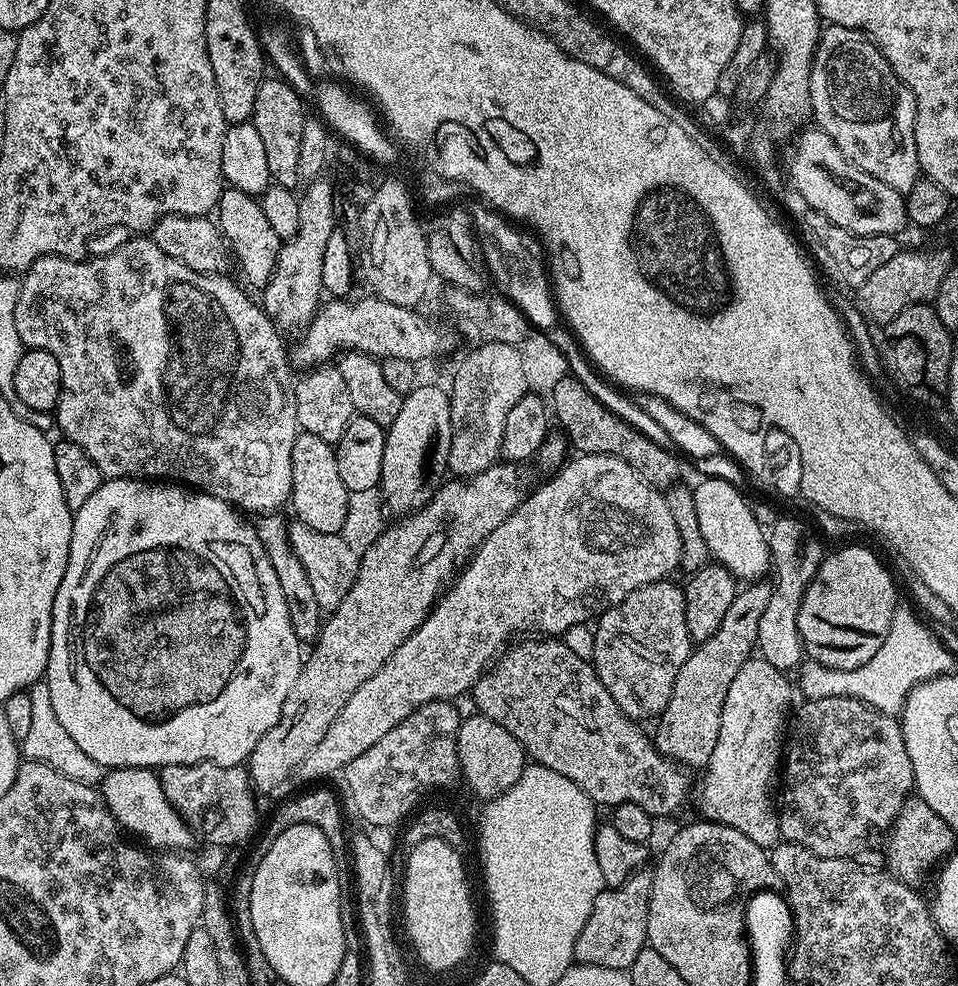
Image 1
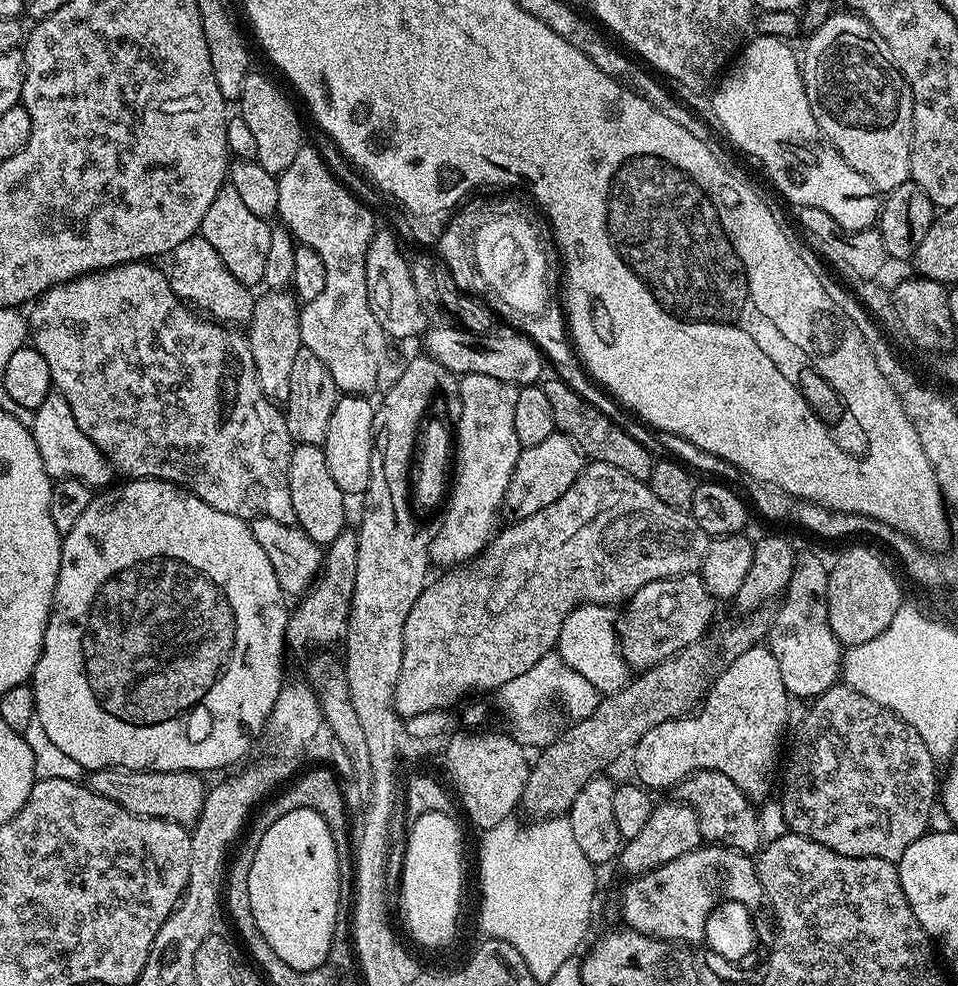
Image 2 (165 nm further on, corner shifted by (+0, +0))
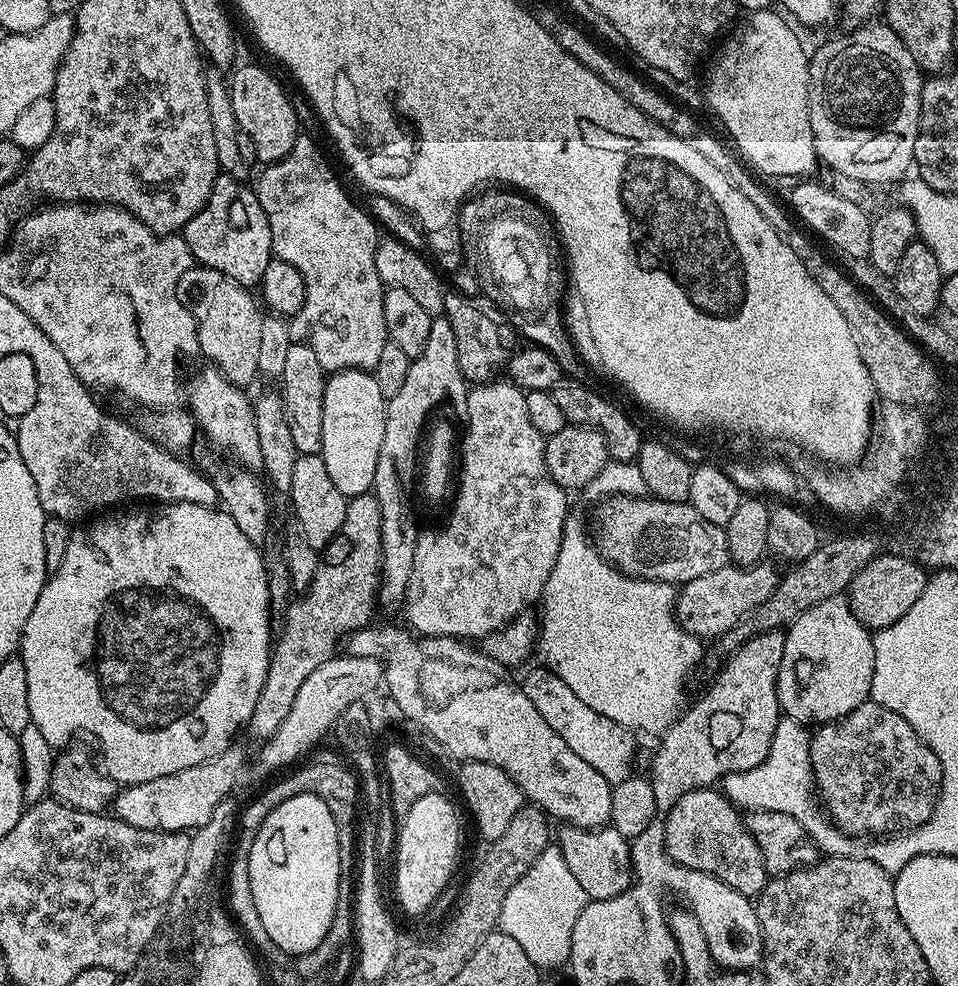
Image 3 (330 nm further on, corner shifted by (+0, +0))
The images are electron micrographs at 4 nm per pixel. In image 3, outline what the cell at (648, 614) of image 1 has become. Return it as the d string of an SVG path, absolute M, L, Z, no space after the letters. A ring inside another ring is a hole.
M768 562L753 564L750 568L729 566L714 570L714 574L702 574L702 578L694 578L679 589L676 597L676 619L682 630L690 634L701 638L719 638L749 619L752 611L762 606L762 602L766 602L770 594L774 594L780 578L781 573L775 572Z

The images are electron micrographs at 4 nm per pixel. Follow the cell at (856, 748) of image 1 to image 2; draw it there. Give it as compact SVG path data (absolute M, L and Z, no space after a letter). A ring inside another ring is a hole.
M845 684L832 685L830 690L824 691L822 695L811 701L812 706L800 722L800 726L792 742L792 753L788 756L788 769L783 769L782 784L784 780L784 797L780 800L780 808L784 811L784 820L787 827L800 836L808 836L814 842L826 846L843 856L854 858L882 858L898 862L902 854L906 854L906 846L910 846L925 832L929 831L930 821L934 809L938 804L938 772L936 776L937 757L930 754L930 750L918 732L910 727L900 716L892 711L886 710L880 703L866 698L860 691L854 690Z

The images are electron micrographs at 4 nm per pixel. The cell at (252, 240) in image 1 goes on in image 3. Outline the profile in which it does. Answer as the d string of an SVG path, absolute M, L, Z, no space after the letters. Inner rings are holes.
M217 176L206 206L186 222L182 235L197 265L218 270L245 286L259 285L266 266L274 258L270 222L266 222L256 193L245 181L235 180L233 176Z

